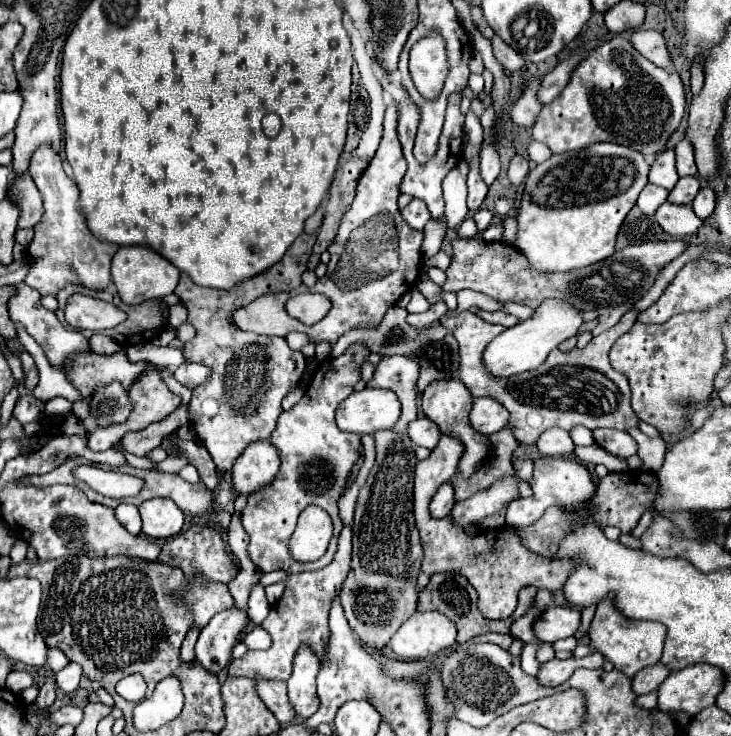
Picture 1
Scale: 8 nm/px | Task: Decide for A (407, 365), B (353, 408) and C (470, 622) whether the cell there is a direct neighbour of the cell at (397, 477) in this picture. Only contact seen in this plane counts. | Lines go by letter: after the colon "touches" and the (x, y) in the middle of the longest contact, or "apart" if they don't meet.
A: touches (398, 430)
B: touches (382, 429)
C: touches (418, 601)

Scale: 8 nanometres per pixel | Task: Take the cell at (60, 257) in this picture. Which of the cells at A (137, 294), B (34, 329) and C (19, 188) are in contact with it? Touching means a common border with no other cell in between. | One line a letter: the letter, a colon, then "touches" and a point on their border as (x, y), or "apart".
A: touches (110, 265)
B: touches (33, 288)
C: touches (41, 196)

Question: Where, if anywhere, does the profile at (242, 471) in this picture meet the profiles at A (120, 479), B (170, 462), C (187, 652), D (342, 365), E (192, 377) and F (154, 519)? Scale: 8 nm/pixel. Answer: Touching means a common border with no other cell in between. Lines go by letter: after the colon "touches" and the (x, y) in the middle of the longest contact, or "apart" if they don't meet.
A: apart
B: apart
C: apart
D: touches (278, 468)
E: apart
F: apart

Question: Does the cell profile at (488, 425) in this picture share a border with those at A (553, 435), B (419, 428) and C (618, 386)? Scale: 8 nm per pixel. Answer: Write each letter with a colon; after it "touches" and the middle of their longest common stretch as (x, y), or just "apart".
A: apart
B: apart
C: touches (499, 402)

